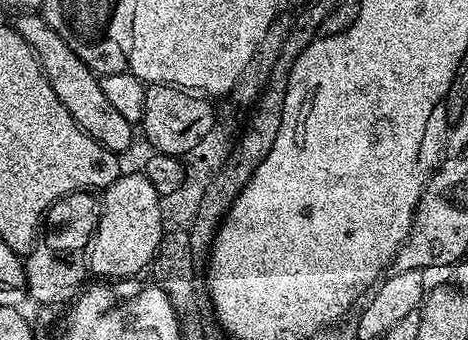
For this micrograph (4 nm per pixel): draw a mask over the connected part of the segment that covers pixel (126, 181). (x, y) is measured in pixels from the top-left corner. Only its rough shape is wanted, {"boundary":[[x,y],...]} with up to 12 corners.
{"boundary":[[143,172],[103,190],[86,265],[132,277],[155,262],[162,196]]}

